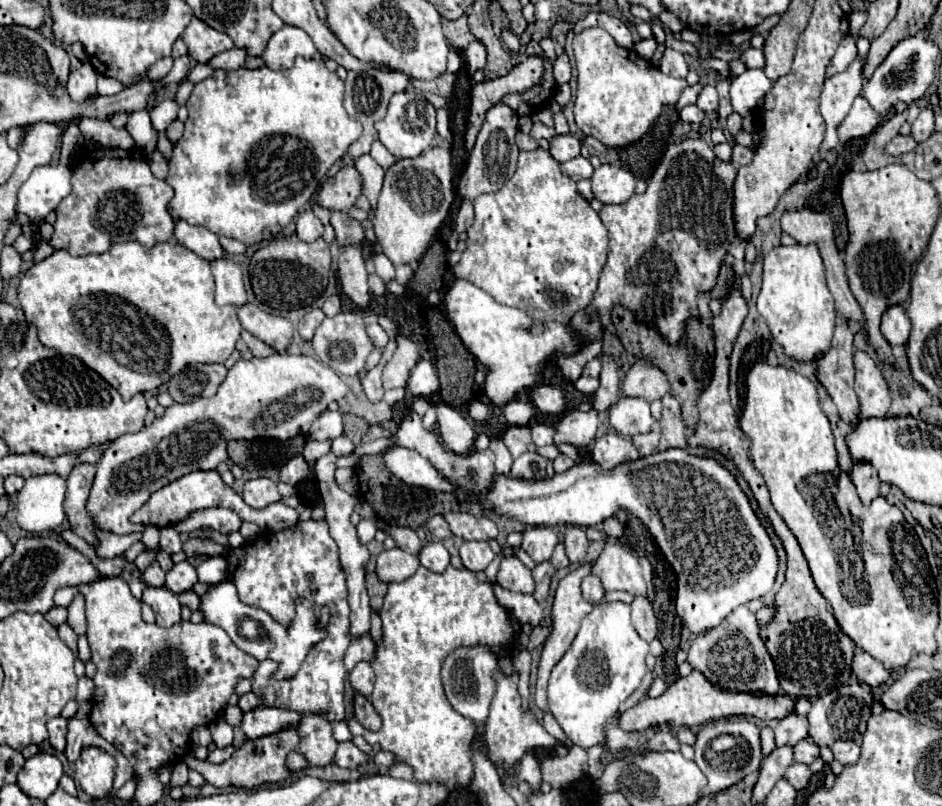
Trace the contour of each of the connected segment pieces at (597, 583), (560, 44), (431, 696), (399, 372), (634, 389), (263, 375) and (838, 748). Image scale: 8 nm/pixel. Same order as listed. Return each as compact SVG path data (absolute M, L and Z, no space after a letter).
M589 574L589 576L583 580L581 592L583 592L585 600L589 600L591 604L601 602L601 600L603 600L603 594L605 594L605 590L603 590L603 586L601 586L601 580L599 580L597 576L593 576L593 574Z
M559 20L559 22L553 24L553 28L551 28L551 40L553 40L553 44L555 44L557 54L563 54L565 36L567 36L569 30L571 30L571 24L567 24L567 22L563 22L563 20Z
M419 566L411 578L389 584L379 616L383 620L383 642L375 648L375 656L371 660L377 676L371 702L383 718L383 726L377 732L381 750L393 752L399 762L409 764L415 770L415 780L419 782L433 784L455 780L459 786L467 786L473 778L473 764L469 762L469 756L475 724L459 716L447 702L439 678L441 662L459 646L485 644L493 652L513 650L517 630L509 624L507 610L499 606L491 582L477 582L471 570L457 570L449 566L443 574L435 574L425 566Z
M397 336L397 350L383 368L383 388L405 388L411 368L417 364L419 348L405 336Z
M637 360L631 366L631 370L625 374L621 392L623 396L635 396L635 398L645 398L647 402L653 402L669 394L669 380L651 362Z
M273 352L273 356L239 360L227 374L227 378L217 388L215 396L193 400L189 404L173 404L165 408L161 418L155 418L151 426L143 426L135 434L125 434L119 440L111 442L103 452L101 460L95 464L97 474L93 482L93 490L87 502L89 514L97 520L101 530L109 530L115 534L131 534L143 532L143 524L129 522L129 516L139 510L149 496L171 484L173 480L195 472L195 470L215 470L221 462L227 462L227 442L231 440L255 440L255 438L275 438L287 440L297 434L305 434L309 426L327 410L333 400L345 398L349 386L345 380L323 364L319 358L303 356L303 354L287 354Z
M835 740L833 746L831 746L835 758L843 764L843 766L849 766L849 764L855 764L859 760L859 746L851 740Z

